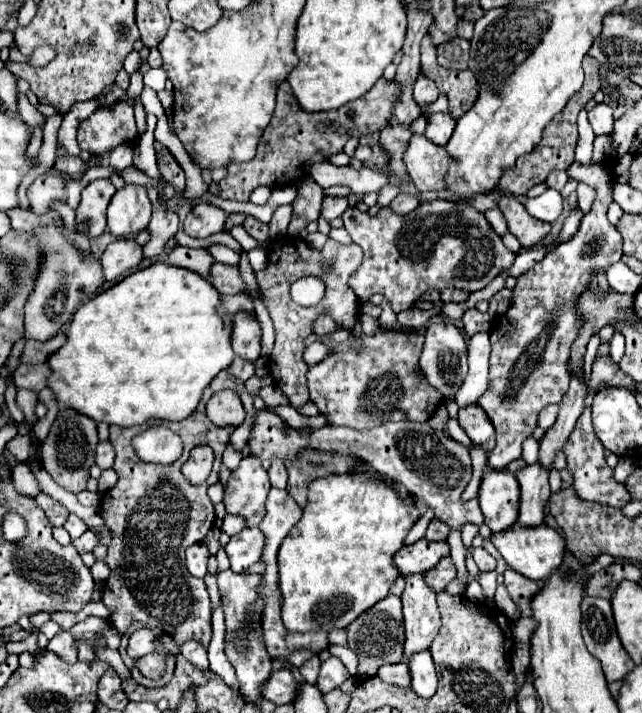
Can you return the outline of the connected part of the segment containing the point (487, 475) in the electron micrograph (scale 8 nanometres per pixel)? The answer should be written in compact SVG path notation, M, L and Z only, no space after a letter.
M484 472L478 498L486 516L486 526L492 532L504 532L512 528L520 504L520 486L514 474Z

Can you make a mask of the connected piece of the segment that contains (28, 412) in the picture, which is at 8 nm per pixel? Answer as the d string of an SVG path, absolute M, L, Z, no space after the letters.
M18 390L18 396L16 396L16 404L18 408L24 412L26 420L30 424L34 424L38 418L34 414L34 406L38 402L38 392L32 392L32 390Z

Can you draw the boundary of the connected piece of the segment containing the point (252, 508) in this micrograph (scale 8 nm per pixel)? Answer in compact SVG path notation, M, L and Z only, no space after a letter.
M252 454L244 456L224 488L226 514L242 516L248 528L258 526L266 516L264 502L270 488L272 486L262 462Z

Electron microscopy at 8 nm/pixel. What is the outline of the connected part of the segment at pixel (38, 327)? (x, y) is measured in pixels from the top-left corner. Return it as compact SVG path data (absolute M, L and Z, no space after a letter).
M56 226L36 228L34 236L40 240L44 272L36 276L36 292L32 292L32 296L28 298L24 328L26 338L46 342L72 320L72 314L78 310L80 302L88 300L104 284L104 276L100 272L100 260L94 254L82 258L80 252L64 240L60 228Z

